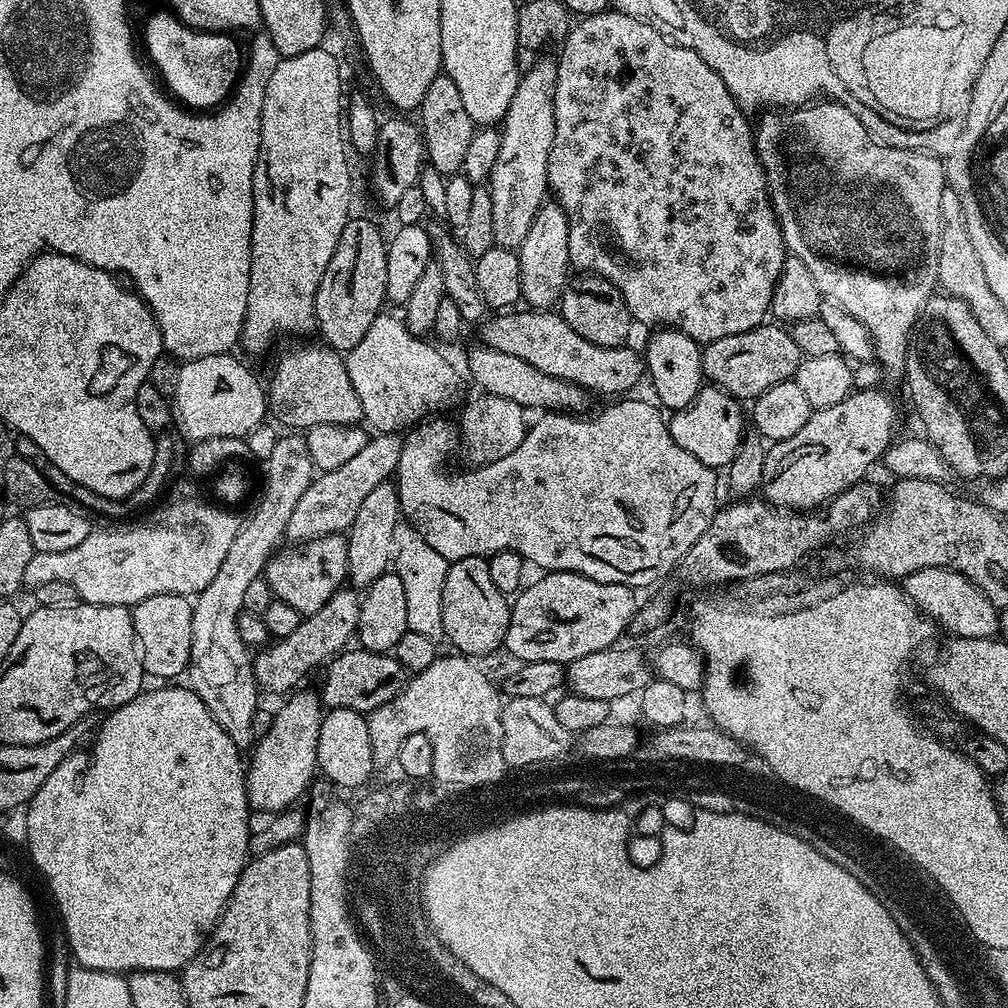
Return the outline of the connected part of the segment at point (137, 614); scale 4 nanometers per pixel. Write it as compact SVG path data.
M154 594L142 602L131 605L130 611L136 643L142 653L142 663L149 677L161 676L168 682L171 676L183 677L190 662L190 622L193 601L178 594Z

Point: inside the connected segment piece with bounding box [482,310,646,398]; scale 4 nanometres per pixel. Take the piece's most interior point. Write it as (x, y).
(541, 337)

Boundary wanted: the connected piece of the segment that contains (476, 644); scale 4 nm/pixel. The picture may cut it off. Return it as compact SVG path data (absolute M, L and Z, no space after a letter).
M471 556L449 563L445 586L442 587L442 626L447 643L452 643L457 653L469 658L481 658L480 656L490 655L496 647L499 649L506 638L511 613L509 597L502 590L498 590L494 582L490 582L490 566L485 557Z

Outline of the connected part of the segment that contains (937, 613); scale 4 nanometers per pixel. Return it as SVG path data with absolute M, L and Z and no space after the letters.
M923 568L903 577L902 587L929 620L941 629L949 628L953 637L992 638L997 635L1000 617L996 605L991 604L986 594L962 574L949 568Z

